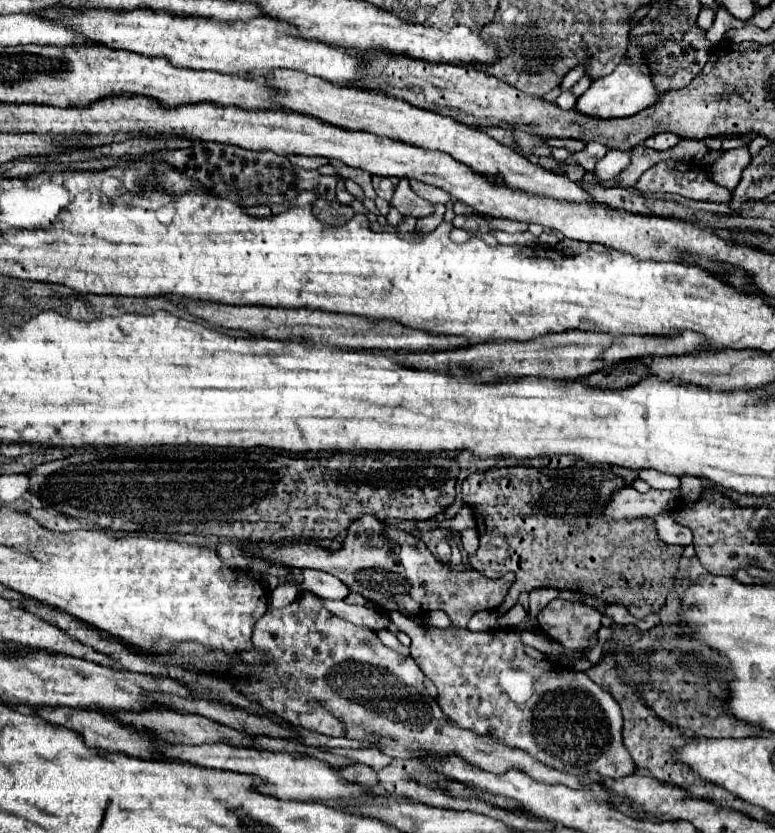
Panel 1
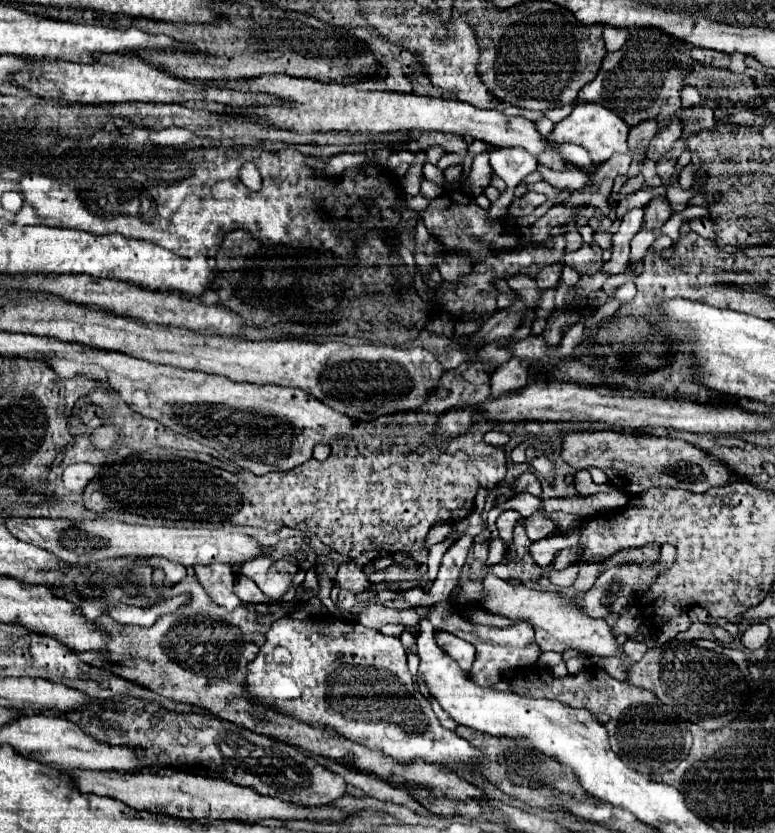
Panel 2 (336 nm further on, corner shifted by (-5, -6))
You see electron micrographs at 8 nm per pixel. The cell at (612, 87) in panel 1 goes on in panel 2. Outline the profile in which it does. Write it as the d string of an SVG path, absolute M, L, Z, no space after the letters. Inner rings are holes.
M576 104L574 110L570 112L570 116L566 116L562 122L554 124L552 134L548 136L550 142L554 144L578 144L582 148L586 148L590 152L592 158L592 166L594 170L608 162L610 156L614 152L628 152L628 126L624 120L618 120L618 116L614 116L614 112L602 108L600 104Z

